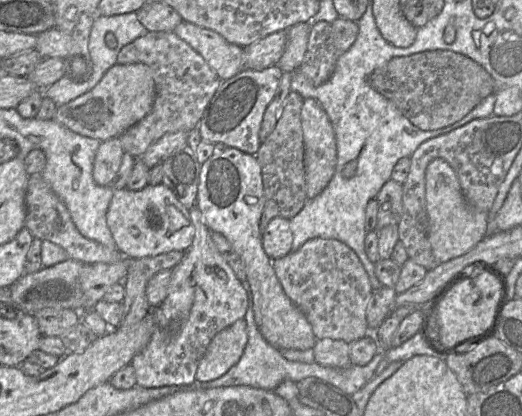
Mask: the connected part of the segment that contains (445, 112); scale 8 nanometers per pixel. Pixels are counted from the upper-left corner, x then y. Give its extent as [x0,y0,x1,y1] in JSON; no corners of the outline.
[367,50,496,131]

